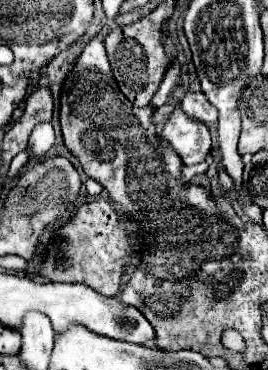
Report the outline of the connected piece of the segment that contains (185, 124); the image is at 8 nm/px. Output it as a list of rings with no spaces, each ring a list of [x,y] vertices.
[[[175,104],[159,138],[167,140],[177,150],[183,164],[203,162],[213,144],[209,128],[201,120],[187,116],[179,104]]]

